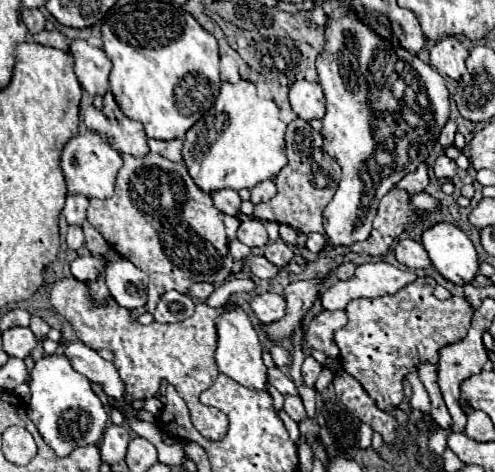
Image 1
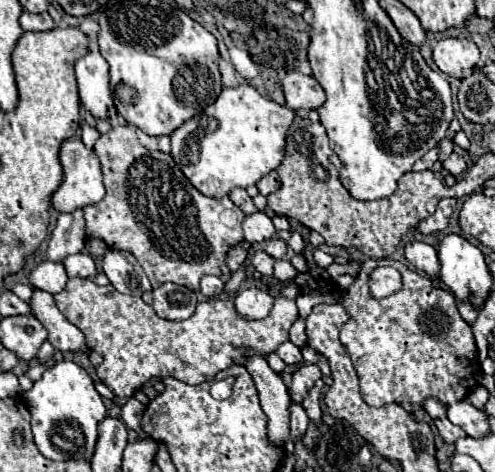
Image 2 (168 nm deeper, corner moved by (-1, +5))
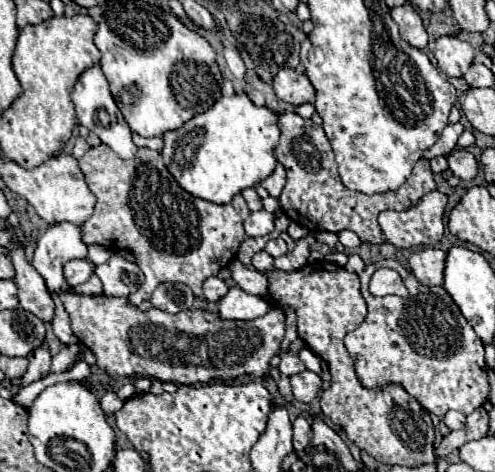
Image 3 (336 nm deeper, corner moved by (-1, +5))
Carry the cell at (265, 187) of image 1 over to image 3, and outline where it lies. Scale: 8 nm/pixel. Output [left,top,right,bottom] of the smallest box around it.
[262,162,286,198]

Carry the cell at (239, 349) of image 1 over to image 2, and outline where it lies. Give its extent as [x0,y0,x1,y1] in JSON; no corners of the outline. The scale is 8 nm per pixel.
[244,354,290,446]

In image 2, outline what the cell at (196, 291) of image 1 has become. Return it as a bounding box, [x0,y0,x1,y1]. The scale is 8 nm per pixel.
[200,276,224,298]

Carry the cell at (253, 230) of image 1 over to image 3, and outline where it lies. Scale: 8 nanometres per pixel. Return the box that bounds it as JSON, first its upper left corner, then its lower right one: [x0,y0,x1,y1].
[244,210,274,236]

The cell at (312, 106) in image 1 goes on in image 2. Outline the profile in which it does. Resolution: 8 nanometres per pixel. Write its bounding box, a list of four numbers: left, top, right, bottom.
[282,72,326,110]

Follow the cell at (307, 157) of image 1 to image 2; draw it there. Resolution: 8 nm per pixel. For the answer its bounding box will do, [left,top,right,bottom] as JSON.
[268,114,446,258]

